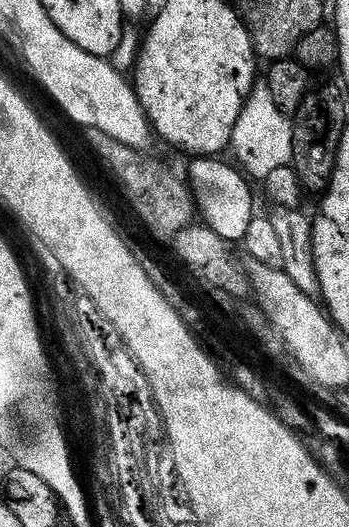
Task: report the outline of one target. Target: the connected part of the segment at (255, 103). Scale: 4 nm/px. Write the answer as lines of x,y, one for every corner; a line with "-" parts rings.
257,79
250,94
245,96
238,122
234,122
230,152
236,155
235,163
256,182
263,182
266,174
271,174
277,166
291,164
292,121
289,113
278,110
267,79

